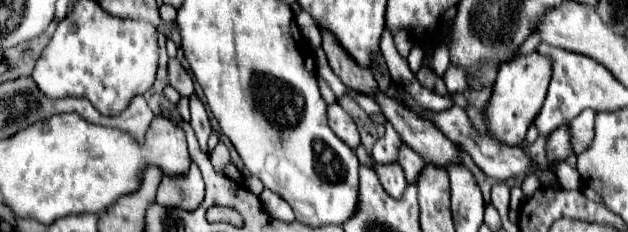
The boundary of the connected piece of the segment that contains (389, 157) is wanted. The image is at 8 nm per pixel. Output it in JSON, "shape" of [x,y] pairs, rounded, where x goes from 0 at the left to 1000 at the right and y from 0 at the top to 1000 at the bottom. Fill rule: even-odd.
{"shape":[[[616,526],[613,534],[613,578],[600,603],[594,629],[594,690],[600,707],[629,707],[632,698],[632,655],[639,638],[639,595],[626,560],[626,543]]]}

